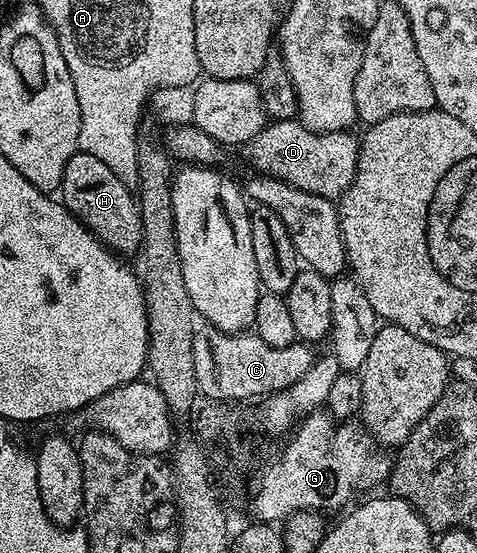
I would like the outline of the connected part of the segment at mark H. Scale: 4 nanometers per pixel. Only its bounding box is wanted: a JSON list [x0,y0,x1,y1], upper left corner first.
[58,150,144,257]

